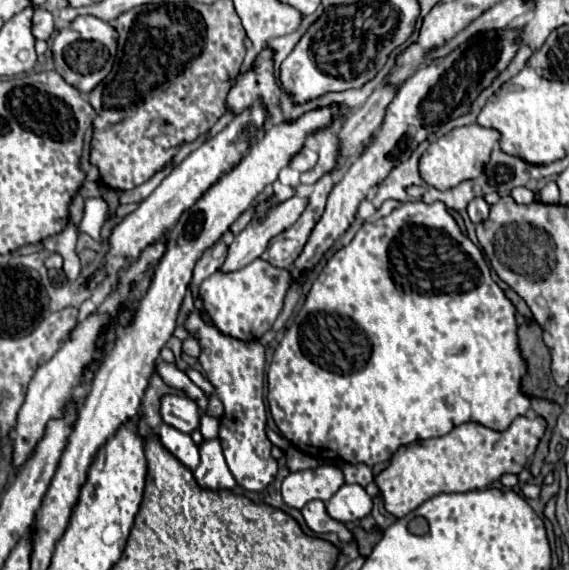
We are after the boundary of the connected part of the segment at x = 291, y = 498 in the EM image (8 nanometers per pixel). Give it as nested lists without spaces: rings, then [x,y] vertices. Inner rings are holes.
[[[334,465],[290,473],[282,481],[282,499],[288,507],[302,509],[308,501],[328,501],[344,485],[344,475]]]

